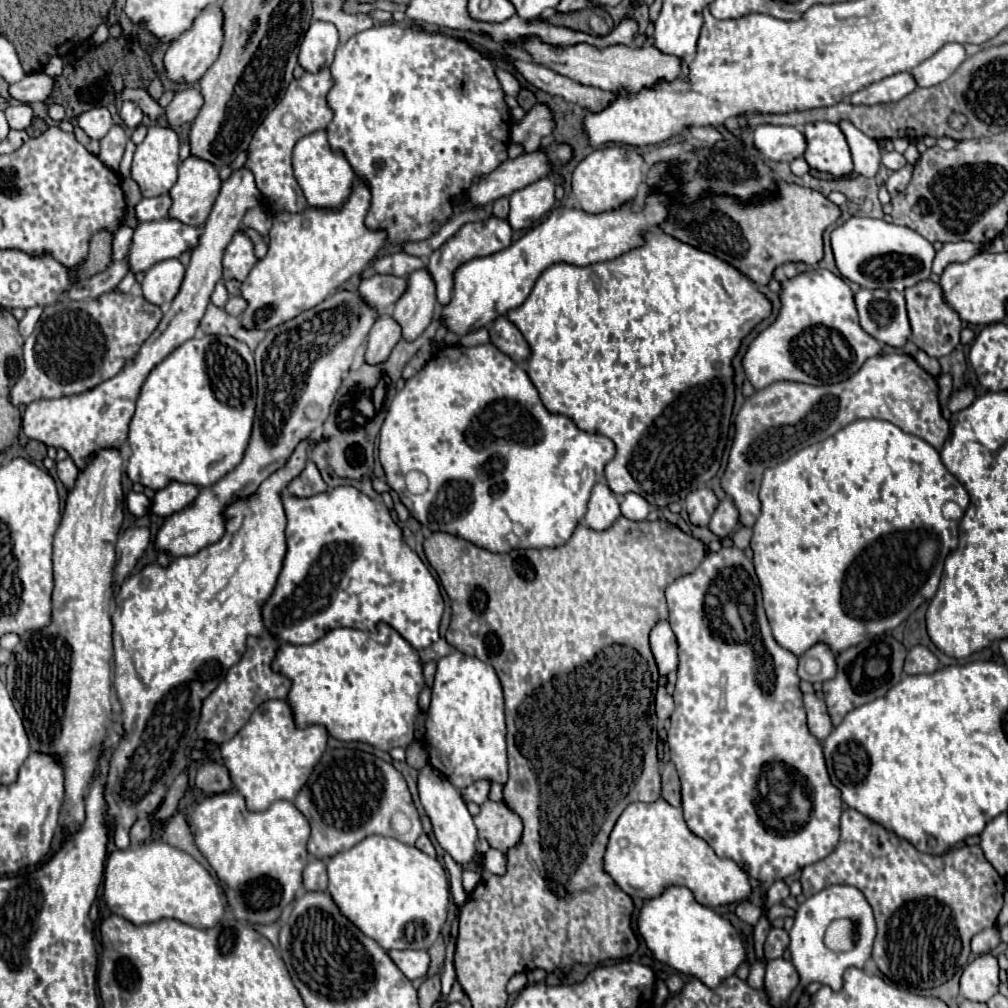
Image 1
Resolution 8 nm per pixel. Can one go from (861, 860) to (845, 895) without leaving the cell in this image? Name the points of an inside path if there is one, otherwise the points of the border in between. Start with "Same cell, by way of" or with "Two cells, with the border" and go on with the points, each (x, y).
Two cells, with the border (807, 898), (819, 893), (826, 887), (830, 887), (830, 885), (848, 884), (857, 887), (866, 896), (875, 915), (877, 935), (874, 942)

